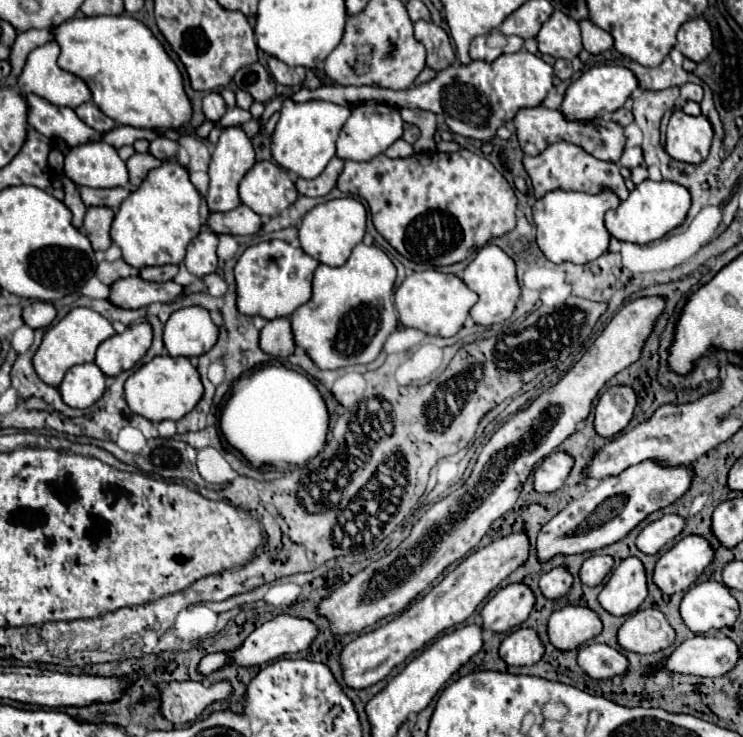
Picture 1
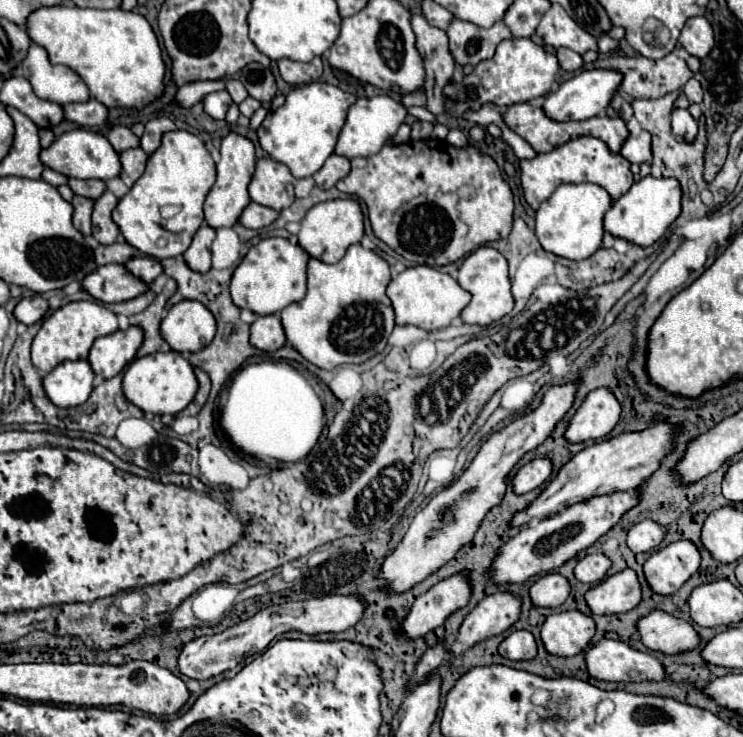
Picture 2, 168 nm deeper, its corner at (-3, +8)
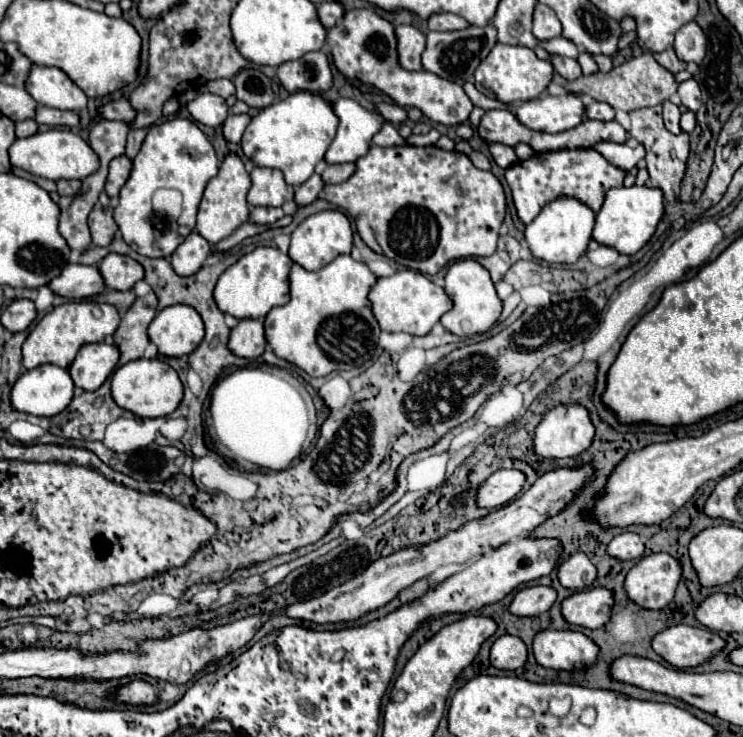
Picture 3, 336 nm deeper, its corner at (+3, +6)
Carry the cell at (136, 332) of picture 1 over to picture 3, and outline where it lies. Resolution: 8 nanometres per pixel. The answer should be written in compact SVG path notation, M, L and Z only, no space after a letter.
M93 343L83 345L69 365L69 375L75 387L83 391L97 391L103 381L117 367L117 349L111 343Z

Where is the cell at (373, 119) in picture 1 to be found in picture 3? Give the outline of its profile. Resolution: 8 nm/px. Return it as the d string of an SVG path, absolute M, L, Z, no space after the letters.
M339 99L333 105L333 113L339 117L339 127L325 153L325 163L357 161L369 151L371 139L381 129L385 119L379 113L363 109L353 99Z

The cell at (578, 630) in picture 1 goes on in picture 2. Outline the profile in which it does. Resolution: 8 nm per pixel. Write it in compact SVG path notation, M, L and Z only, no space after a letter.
M579 609L553 613L547 617L541 629L541 639L551 655L571 657L581 653L595 635L593 617Z

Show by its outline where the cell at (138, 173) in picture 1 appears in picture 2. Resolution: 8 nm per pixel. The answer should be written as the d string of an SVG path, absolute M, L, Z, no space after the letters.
M127 149L121 153L121 179L125 181L127 187L131 187L145 171L145 163L147 163L149 155L143 149Z

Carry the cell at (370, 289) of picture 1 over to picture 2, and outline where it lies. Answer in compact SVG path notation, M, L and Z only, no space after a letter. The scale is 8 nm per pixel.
M359 243L351 245L339 263L323 263L319 259L309 261L307 269L307 295L281 311L281 321L287 331L287 341L313 365L321 369L333 369L343 363L363 363L381 353L387 345L387 337L395 327L395 311L385 289L391 281L389 263L371 249Z

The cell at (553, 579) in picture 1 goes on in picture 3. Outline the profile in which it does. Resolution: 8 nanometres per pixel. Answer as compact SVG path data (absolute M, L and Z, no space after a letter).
M523 587L517 591L509 605L509 613L517 617L537 617L545 613L555 603L555 589L553 587Z

